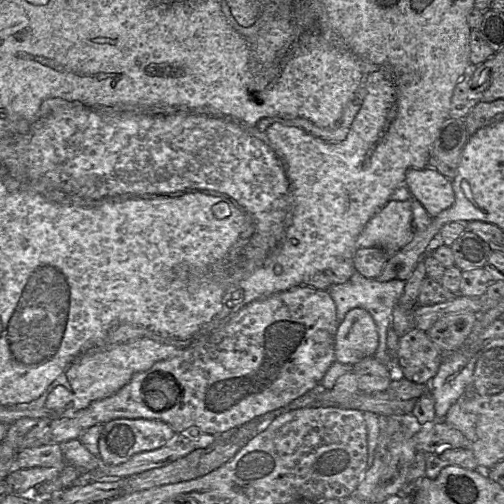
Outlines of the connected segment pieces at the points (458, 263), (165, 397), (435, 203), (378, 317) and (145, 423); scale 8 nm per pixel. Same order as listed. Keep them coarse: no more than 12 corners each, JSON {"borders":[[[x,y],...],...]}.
{"borders":[[[465,230],[450,246],[460,270],[483,268],[492,251]],[[161,370],[147,373],[144,401],[154,410],[179,398],[174,378]],[[432,167],[408,169],[404,186],[432,218],[455,200]],[[355,270],[347,282],[328,289],[338,322],[364,308],[375,322],[373,355],[394,367],[387,331],[404,280],[378,281]],[[118,418],[102,425],[98,456],[118,465],[165,445],[162,420]]]}

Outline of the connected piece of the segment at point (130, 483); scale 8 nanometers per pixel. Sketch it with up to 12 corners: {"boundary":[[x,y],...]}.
{"boundary":[[216,437],[165,466],[125,478],[124,494],[205,476],[246,442]]}

